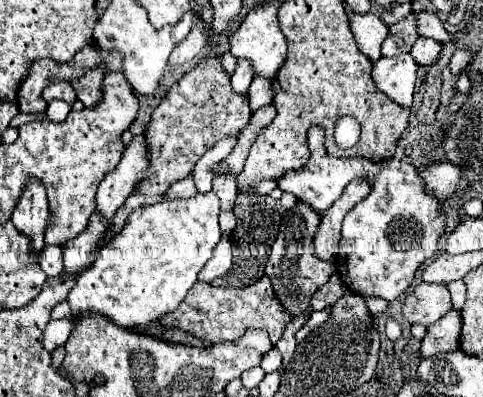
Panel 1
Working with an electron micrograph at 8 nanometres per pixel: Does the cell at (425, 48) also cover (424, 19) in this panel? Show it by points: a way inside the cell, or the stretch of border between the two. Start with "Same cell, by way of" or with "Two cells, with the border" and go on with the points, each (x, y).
Two cells, with the border (419, 36), (437, 39), (438, 41), (441, 41), (445, 46)

